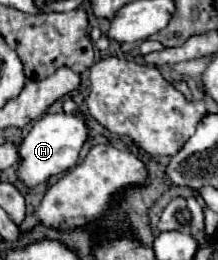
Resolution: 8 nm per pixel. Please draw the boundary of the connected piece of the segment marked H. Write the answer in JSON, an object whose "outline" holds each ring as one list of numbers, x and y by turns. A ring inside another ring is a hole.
{"outline":[[66,112,46,114,42,120,38,120,34,124,34,128,30,130,30,134,20,144,20,156,22,156,22,162,18,166,20,180,28,186,36,186,36,184,48,180,50,176,72,168,78,162,80,150,90,136,88,120,90,120,90,116,86,116,82,112,78,112,78,114,66,114]]}

